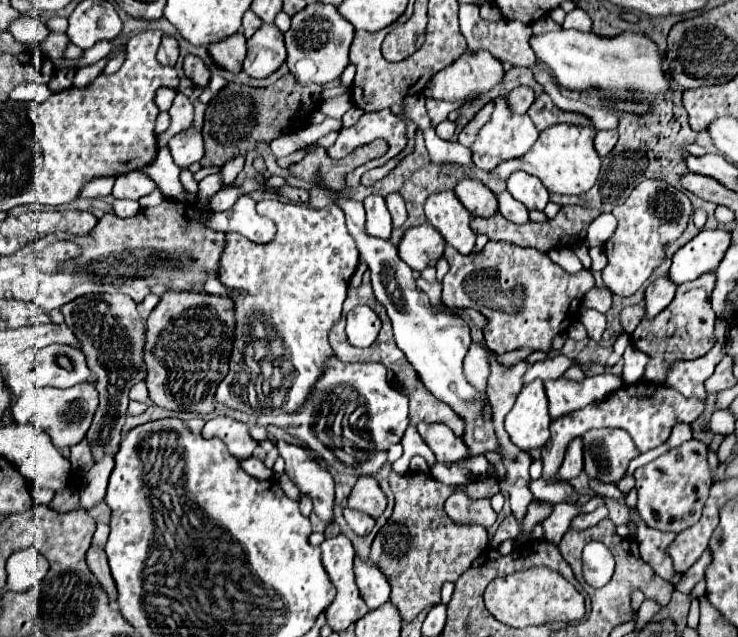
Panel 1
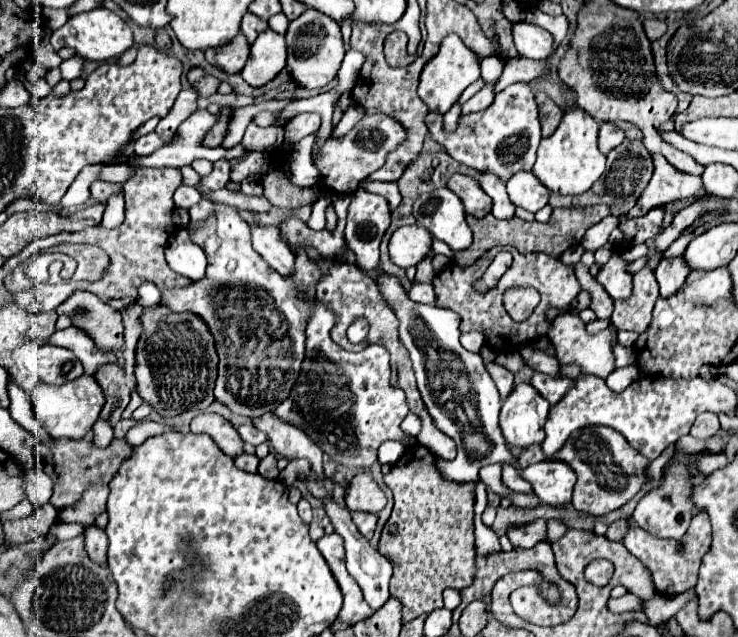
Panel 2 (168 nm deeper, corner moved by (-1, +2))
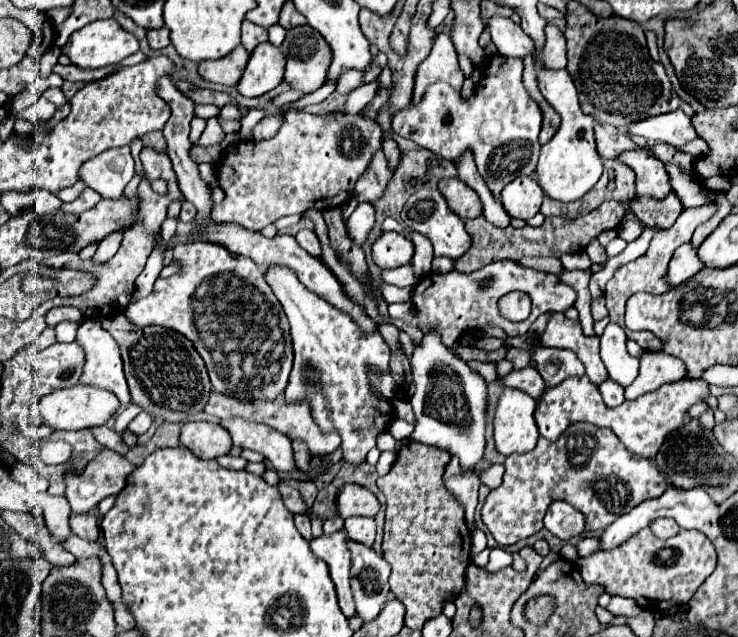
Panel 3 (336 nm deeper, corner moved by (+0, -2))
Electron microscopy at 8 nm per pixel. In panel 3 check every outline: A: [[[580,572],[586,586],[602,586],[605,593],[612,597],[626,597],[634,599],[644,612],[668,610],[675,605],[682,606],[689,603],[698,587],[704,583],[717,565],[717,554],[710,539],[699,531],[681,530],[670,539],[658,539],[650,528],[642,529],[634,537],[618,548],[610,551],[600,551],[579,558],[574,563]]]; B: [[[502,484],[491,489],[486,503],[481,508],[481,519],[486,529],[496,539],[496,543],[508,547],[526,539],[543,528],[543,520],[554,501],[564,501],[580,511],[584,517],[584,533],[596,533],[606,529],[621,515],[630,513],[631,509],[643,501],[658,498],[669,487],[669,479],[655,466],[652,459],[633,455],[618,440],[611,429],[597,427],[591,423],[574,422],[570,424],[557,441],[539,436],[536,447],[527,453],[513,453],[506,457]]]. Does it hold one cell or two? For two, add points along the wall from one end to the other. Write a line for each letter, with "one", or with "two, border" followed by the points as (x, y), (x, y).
A: one
B: one

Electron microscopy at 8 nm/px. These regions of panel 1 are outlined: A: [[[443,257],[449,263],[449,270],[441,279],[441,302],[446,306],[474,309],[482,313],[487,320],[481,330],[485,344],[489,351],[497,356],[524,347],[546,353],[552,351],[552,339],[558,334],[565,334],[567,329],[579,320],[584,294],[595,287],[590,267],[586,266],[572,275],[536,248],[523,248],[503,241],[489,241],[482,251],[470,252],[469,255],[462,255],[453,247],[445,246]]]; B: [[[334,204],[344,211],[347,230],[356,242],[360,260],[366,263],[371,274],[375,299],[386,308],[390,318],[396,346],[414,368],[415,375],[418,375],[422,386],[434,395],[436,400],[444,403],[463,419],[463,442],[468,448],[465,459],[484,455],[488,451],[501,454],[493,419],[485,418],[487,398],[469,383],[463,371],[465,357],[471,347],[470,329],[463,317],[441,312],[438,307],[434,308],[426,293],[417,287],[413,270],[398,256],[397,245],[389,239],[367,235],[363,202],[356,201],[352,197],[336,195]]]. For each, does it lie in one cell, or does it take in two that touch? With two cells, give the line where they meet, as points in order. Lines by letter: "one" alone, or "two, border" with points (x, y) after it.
A: one
B: one

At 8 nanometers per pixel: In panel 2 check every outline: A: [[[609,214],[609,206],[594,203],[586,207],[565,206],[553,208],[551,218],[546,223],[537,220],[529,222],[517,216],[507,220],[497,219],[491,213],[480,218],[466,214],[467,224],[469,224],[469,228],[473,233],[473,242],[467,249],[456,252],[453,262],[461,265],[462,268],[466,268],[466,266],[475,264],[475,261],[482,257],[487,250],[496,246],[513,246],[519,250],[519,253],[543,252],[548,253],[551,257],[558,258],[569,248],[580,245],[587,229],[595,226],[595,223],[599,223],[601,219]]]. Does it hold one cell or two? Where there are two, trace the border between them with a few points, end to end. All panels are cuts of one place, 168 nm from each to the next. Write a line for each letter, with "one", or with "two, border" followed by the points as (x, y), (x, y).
A: one

